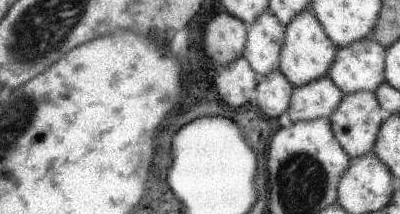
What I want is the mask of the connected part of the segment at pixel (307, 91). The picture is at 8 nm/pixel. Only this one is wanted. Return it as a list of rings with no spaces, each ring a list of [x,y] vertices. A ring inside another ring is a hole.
[[[326,76],[311,80],[299,88],[292,86],[289,106],[277,118],[279,126],[286,128],[295,122],[327,119],[339,104],[341,96],[343,93]]]

